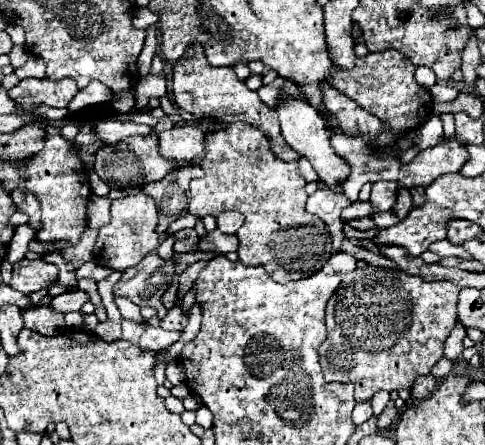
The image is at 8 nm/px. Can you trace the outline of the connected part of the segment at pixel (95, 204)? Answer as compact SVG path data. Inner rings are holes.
M92 195L88 201L88 225L90 227L102 227L110 219L110 199Z

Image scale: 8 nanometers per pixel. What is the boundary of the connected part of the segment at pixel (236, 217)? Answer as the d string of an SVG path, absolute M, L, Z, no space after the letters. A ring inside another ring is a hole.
M224 211L224 213L220 213L216 217L216 221L218 221L218 229L222 233L236 233L244 223L244 215L240 215L236 211L234 213L232 211Z

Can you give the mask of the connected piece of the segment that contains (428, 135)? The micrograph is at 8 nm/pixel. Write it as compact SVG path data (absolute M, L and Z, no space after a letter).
M430 115L430 117L420 125L418 135L414 137L414 141L416 141L416 145L418 145L420 149L428 149L428 147L434 147L434 145L440 141L442 135L444 135L444 131L442 131L442 121L440 121L436 115Z

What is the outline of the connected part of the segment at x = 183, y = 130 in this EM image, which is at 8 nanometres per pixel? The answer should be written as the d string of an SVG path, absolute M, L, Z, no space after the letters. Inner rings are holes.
M174 125L160 133L160 153L178 163L196 161L204 155L204 137L206 133L198 125Z

